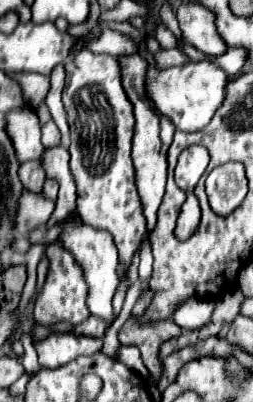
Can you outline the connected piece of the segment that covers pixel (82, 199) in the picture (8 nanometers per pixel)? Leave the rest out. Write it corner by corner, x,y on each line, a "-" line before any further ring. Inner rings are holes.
79,53
65,63
67,81
63,105
71,129
71,173
77,183
77,213
97,229
109,231
119,249
119,259
129,265
147,231
143,205
135,187
131,141
135,131
133,105
121,85
121,65
115,57

